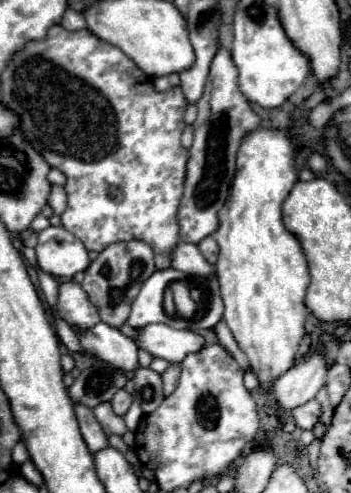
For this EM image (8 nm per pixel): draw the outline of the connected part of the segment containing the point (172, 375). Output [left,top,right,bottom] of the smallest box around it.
[163,365,179,395]

